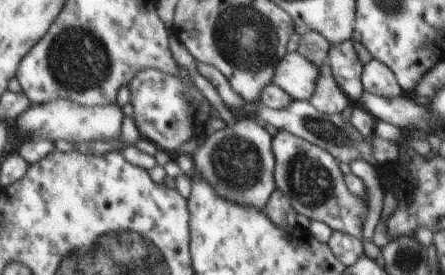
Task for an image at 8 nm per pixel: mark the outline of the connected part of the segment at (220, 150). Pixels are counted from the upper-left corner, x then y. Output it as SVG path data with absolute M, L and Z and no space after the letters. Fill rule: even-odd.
M245 116L237 118L237 122L231 126L227 125L214 134L208 134L205 142L198 146L193 160L195 174L201 179L205 179L213 190L226 201L263 210L265 202L271 198L272 192L276 189L274 179L276 160L272 151L272 136L265 127L257 124L256 120L248 119Z

